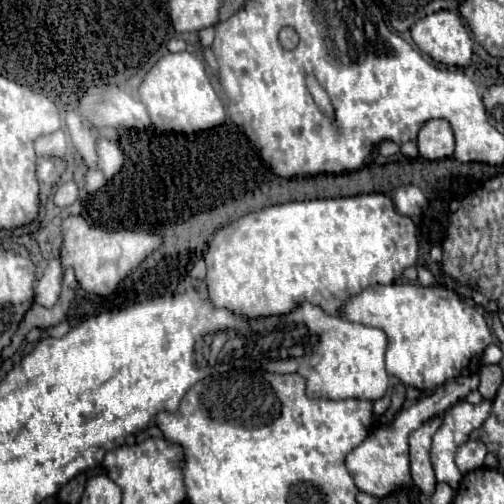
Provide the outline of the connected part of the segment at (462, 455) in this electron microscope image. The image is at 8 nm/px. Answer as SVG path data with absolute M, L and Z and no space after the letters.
M468 440L456 450L456 466L462 474L468 474L476 468L484 466L484 456L486 456L486 444L482 440Z

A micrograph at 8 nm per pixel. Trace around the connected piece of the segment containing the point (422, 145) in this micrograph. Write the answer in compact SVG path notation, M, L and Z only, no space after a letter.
M430 120L418 134L418 150L422 158L442 160L454 154L454 132L446 120Z

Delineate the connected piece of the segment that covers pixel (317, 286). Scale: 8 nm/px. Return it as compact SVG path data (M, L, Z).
M362 194L362 196L348 196L348 198L324 198L324 200L304 200L304 202L286 202L286 204L274 204L268 208L262 208L258 212L250 212L242 216L240 220L220 228L210 242L208 254L206 254L206 288L208 288L208 298L212 300L214 308L228 308L230 312L236 312L238 316L248 316L248 320L254 318L264 318L264 316L284 316L298 308L302 302L310 302L320 306L326 314L330 316L342 316L344 304L360 294L368 286L376 284L392 284L402 276L402 270L408 266L414 266L418 260L418 240L416 240L416 226L408 216L402 216L396 212L394 202L384 196L384 194Z

